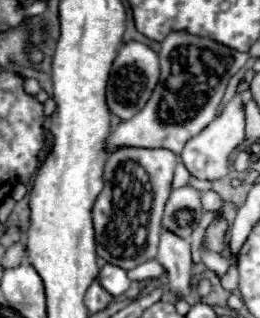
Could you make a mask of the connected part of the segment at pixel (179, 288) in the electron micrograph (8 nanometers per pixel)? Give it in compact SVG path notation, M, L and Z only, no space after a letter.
M161 232L157 262L169 272L169 292L185 298L191 292L191 246L173 232Z

